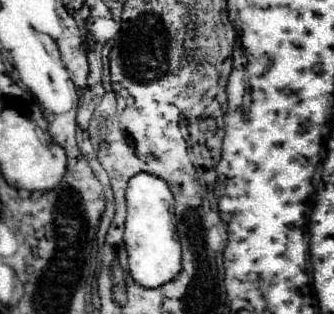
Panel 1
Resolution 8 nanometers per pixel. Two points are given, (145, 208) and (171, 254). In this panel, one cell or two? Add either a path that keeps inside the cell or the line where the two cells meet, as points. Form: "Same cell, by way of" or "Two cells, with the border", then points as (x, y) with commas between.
Same cell, by way of (157, 231)

